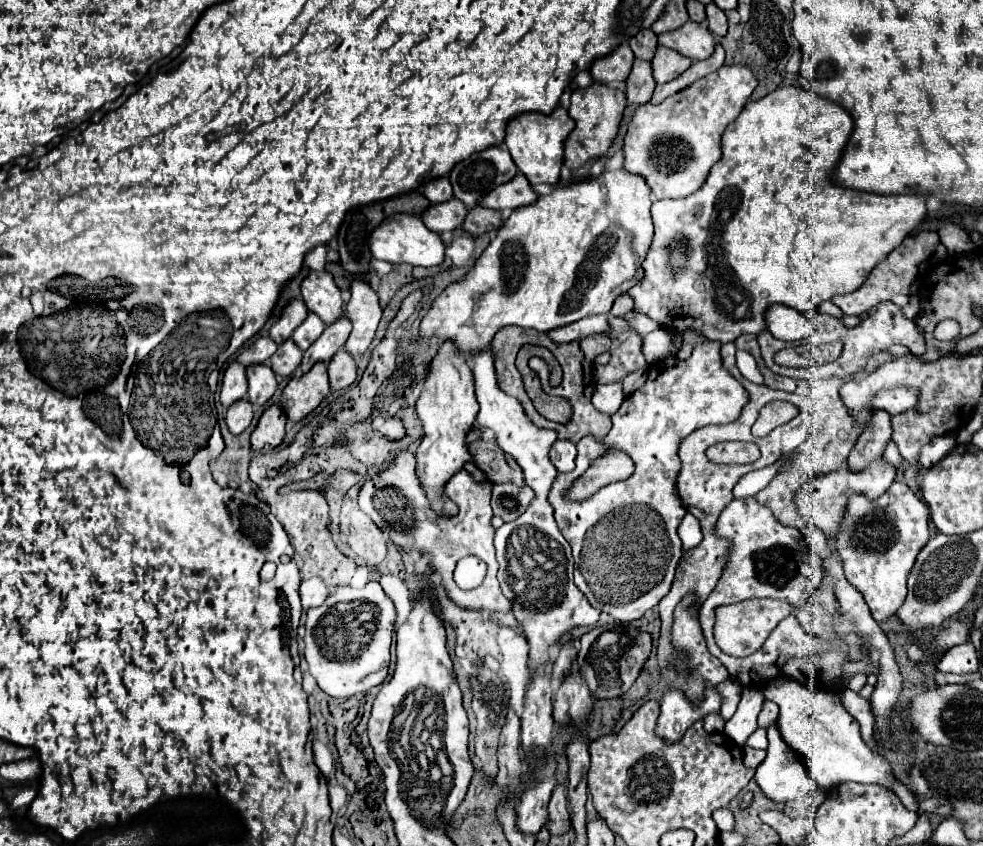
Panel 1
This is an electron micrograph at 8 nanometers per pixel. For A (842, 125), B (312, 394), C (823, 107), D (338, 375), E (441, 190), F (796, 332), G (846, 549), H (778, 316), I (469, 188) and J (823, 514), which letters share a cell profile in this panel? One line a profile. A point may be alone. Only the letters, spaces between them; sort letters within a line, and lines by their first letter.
A C
B
D
E
F H
G
I
J

